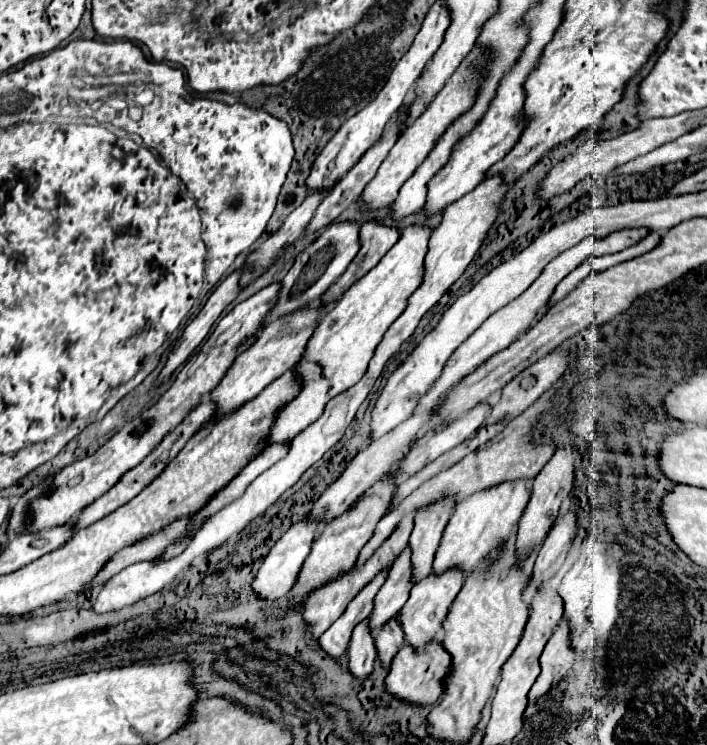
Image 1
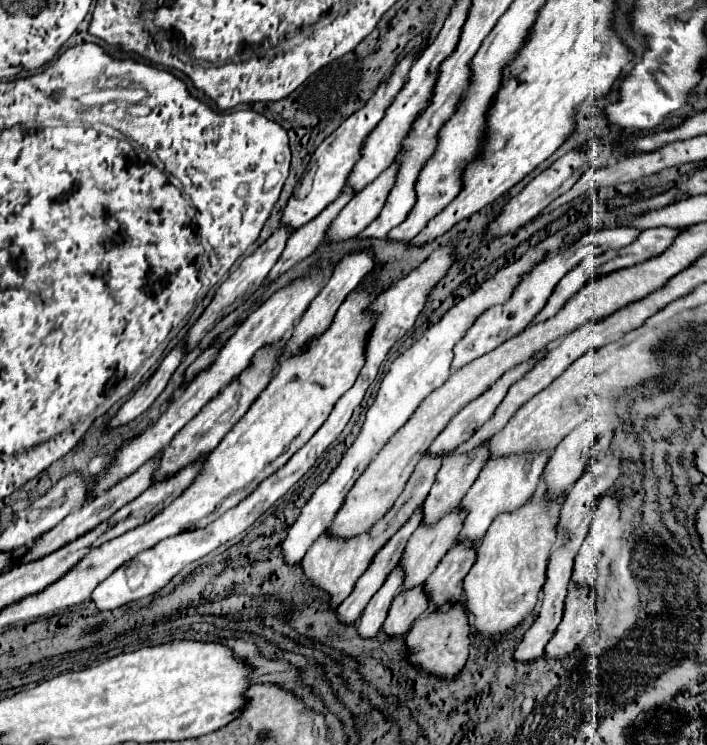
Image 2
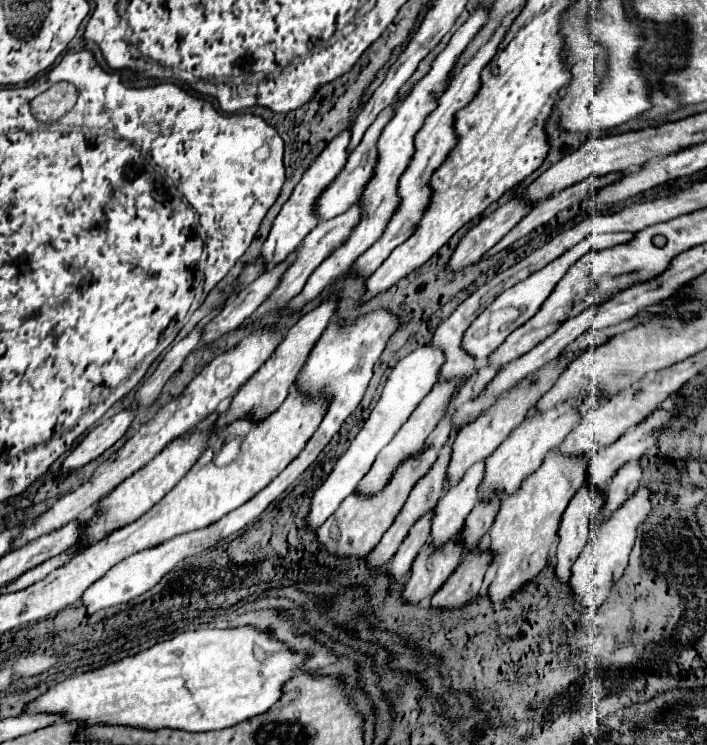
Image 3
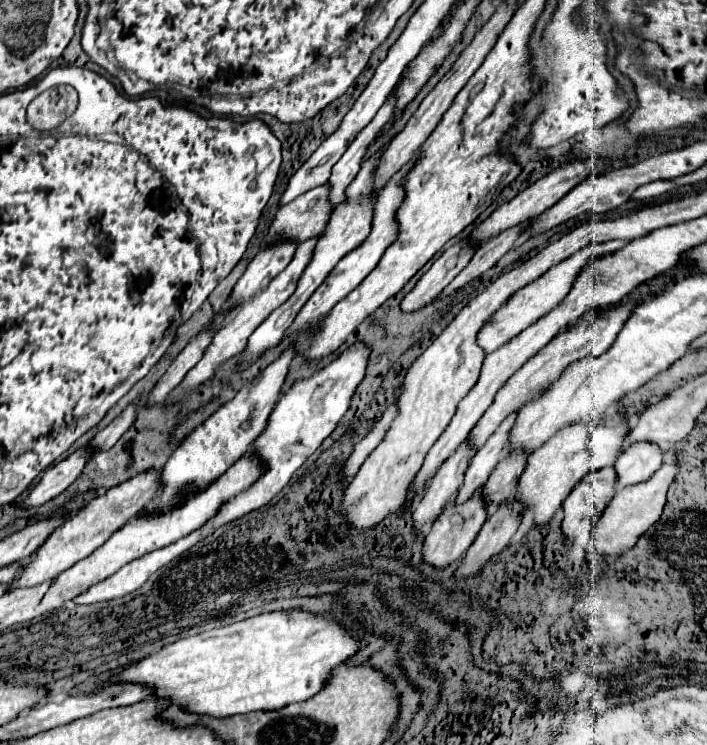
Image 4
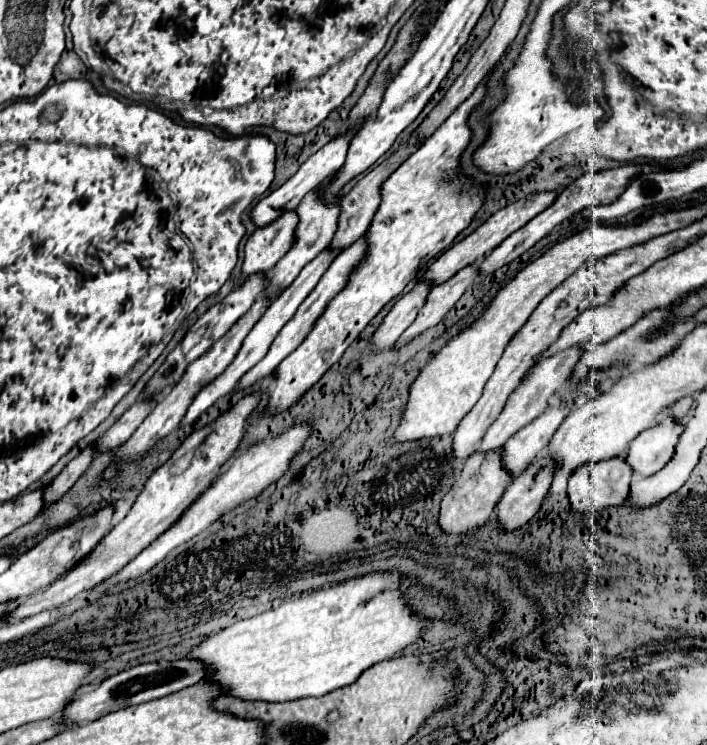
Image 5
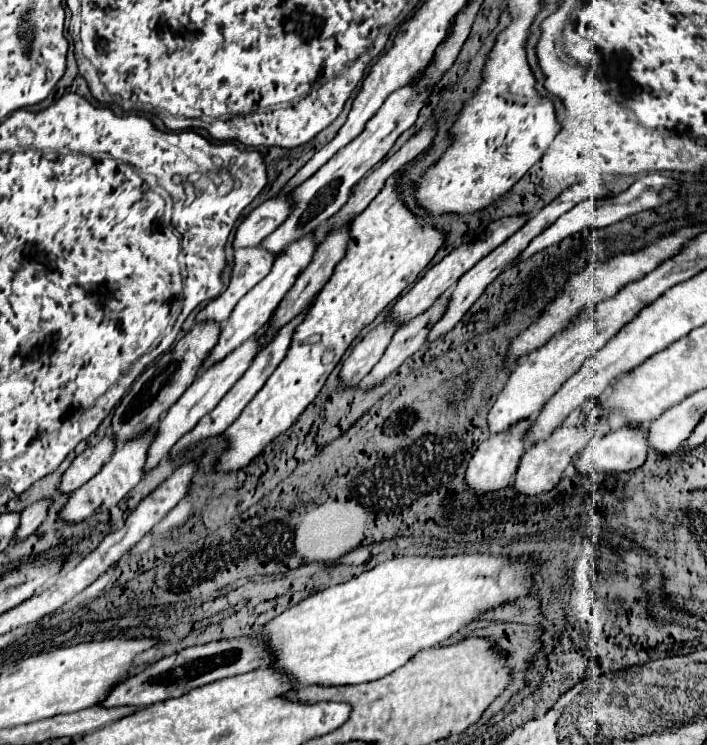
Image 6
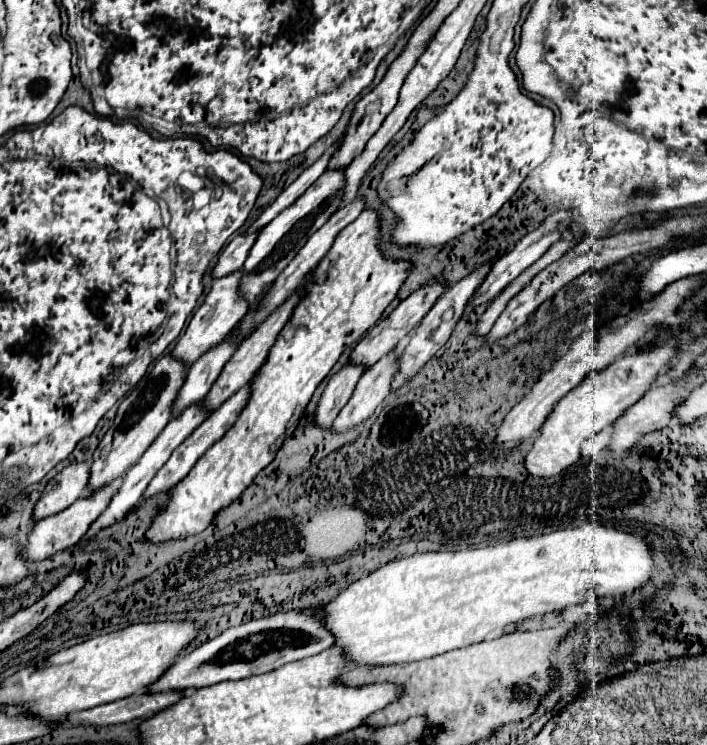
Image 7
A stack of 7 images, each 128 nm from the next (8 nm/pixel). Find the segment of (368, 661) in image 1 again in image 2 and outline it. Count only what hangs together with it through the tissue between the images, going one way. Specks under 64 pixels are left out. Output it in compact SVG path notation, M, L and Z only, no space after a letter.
M394 568L392 576L388 576L388 580L376 592L376 596L370 600L370 604L366 606L366 610L360 618L360 624L358 624L360 638L372 640L378 634L378 630L384 622L384 616L388 614L388 608L390 608L394 596L398 594L398 590L400 590L400 568Z

